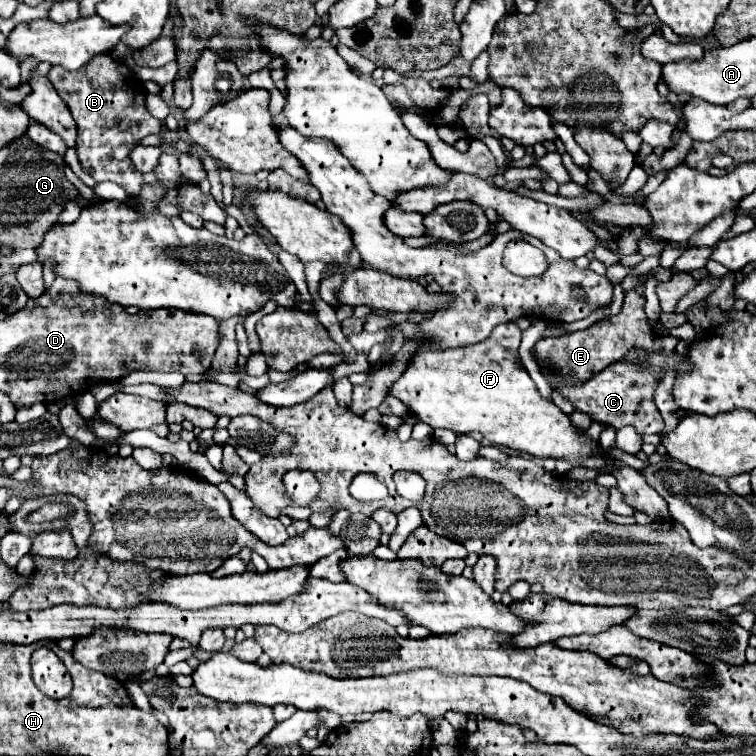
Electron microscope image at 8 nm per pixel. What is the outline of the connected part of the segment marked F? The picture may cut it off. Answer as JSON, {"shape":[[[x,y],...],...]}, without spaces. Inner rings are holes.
{"shape":[[[403,321],[391,329],[391,333],[385,341],[387,347],[393,345],[393,339],[397,333],[405,335],[405,343],[415,341],[417,351],[411,355],[411,359],[407,361],[407,369],[393,383],[393,387],[389,389],[387,395],[393,395],[399,401],[403,401],[419,421],[427,423],[433,429],[441,427],[441,429],[451,429],[455,433],[479,431],[485,435],[487,441],[495,443],[497,447],[525,451],[525,453],[531,453],[535,457],[557,457],[557,459],[565,457],[565,459],[571,459],[575,467],[605,469],[609,465],[607,457],[595,457],[601,451],[601,447],[597,443],[591,443],[581,431],[577,431],[571,425],[569,417],[557,405],[553,405],[553,401],[543,399],[539,395],[535,383],[527,375],[527,371],[517,363],[517,349],[519,349],[521,333],[519,333],[519,327],[515,323],[497,325],[493,329],[493,333],[479,343],[451,347],[451,349],[441,349],[437,341],[421,337],[423,333],[421,333],[419,325],[411,323],[411,321]]]}

